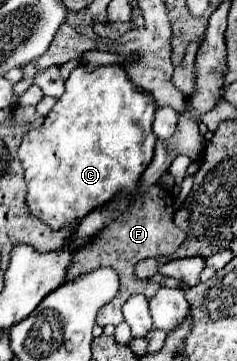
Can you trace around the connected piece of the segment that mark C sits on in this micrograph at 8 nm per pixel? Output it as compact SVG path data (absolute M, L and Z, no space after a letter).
M77 66L69 80L65 82L65 92L63 96L57 100L57 104L53 106L53 110L49 112L49 116L45 118L43 126L41 128L35 128L31 132L25 134L17 154L19 154L19 160L21 160L21 166L23 166L23 172L25 172L25 184L27 184L27 208L29 208L29 214L33 218L39 218L43 224L47 224L51 230L63 230L65 226L73 226L73 230L77 230L77 224L93 210L97 208L103 208L107 202L111 202L117 194L121 192L127 192L127 194L137 194L137 188L139 188L139 178L141 174L145 172L145 168L151 164L153 160L153 146L155 146L155 134L151 130L151 124L153 124L153 118L155 118L155 110L157 110L157 104L153 102L153 98L149 94L143 94L135 84L129 82L123 66L101 66L101 68L95 68L91 72L87 72L85 68Z

